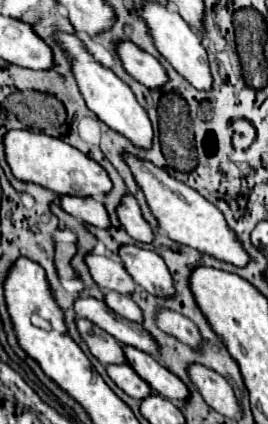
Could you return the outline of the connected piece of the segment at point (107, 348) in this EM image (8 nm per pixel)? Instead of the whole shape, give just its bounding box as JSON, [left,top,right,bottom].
[76,319,126,365]

